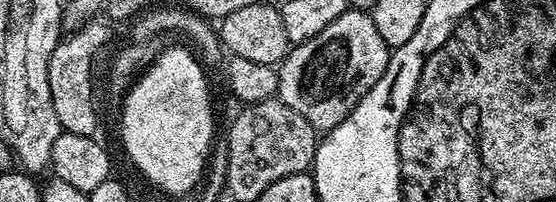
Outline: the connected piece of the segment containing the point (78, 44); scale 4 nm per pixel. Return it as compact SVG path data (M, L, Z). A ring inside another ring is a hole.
M76 31L56 42L48 64L50 99L54 103L54 115L58 115L61 130L74 135L96 137L98 131L97 111L92 105L92 60L96 52L107 43L104 33ZM68 37L68 38L67 38Z

